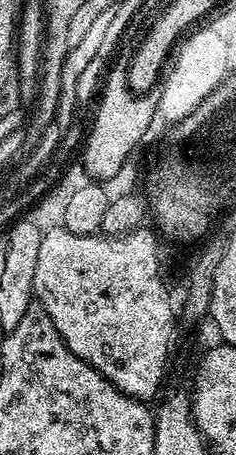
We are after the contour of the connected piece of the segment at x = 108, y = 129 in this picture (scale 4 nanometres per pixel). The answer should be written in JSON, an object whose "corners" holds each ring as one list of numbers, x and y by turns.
{"corners":[[117,67,113,75,105,75,100,95,93,125,88,130,87,148,81,156,81,164,92,180,105,183,122,169,123,163,133,155,131,153,135,147,149,133,151,119,159,105,159,92,134,92,130,87,129,73,123,73,123,67]]}

